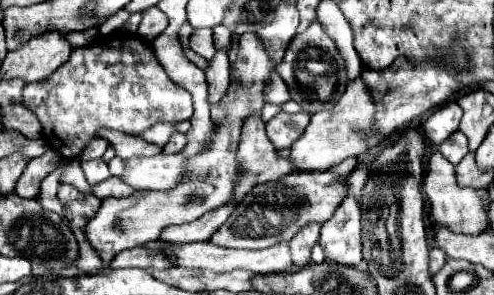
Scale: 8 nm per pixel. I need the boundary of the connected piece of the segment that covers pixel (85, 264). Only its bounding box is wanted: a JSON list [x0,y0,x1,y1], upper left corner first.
[74,235,104,275]

